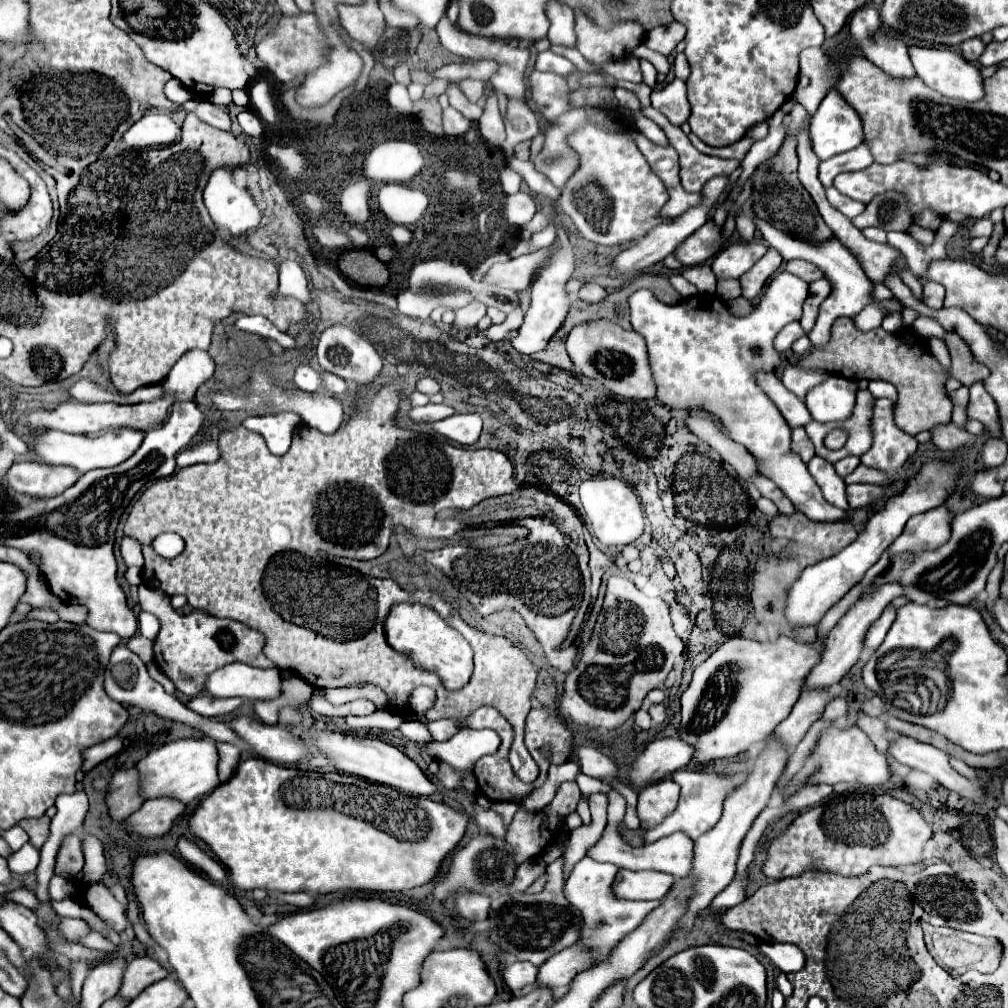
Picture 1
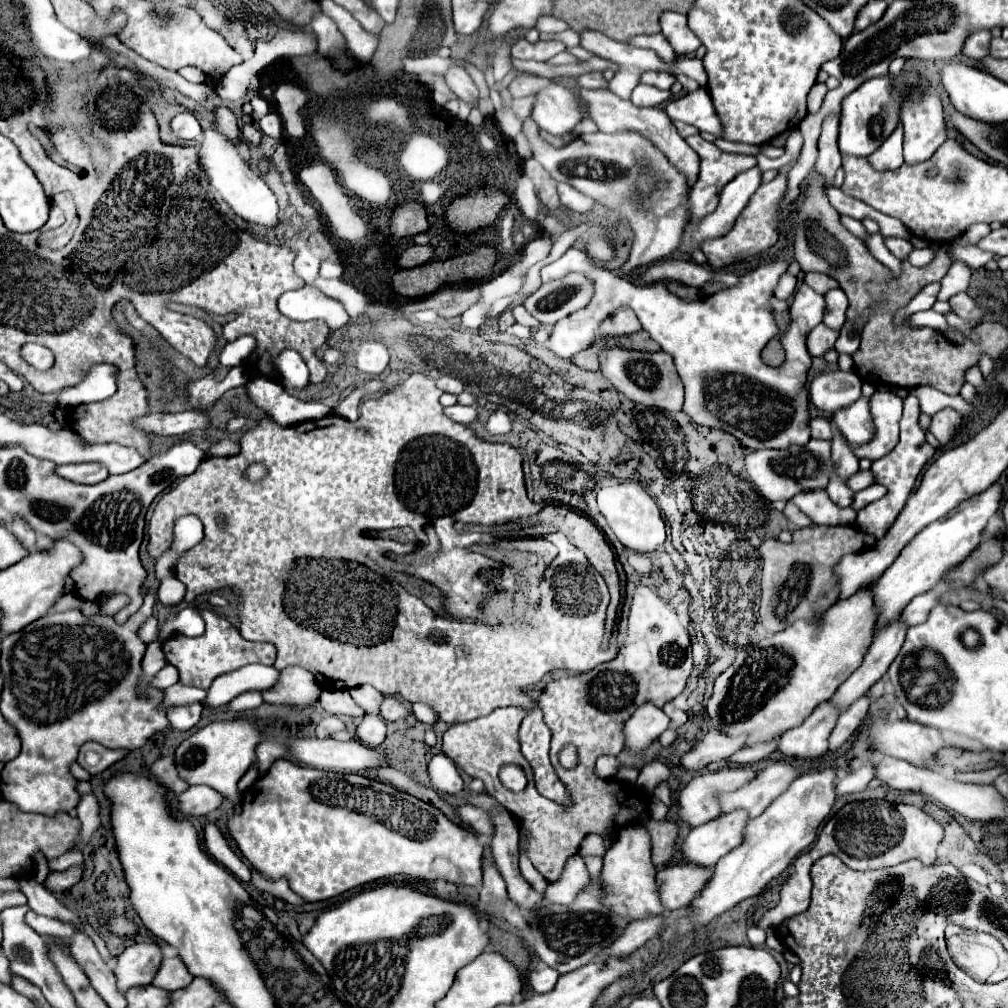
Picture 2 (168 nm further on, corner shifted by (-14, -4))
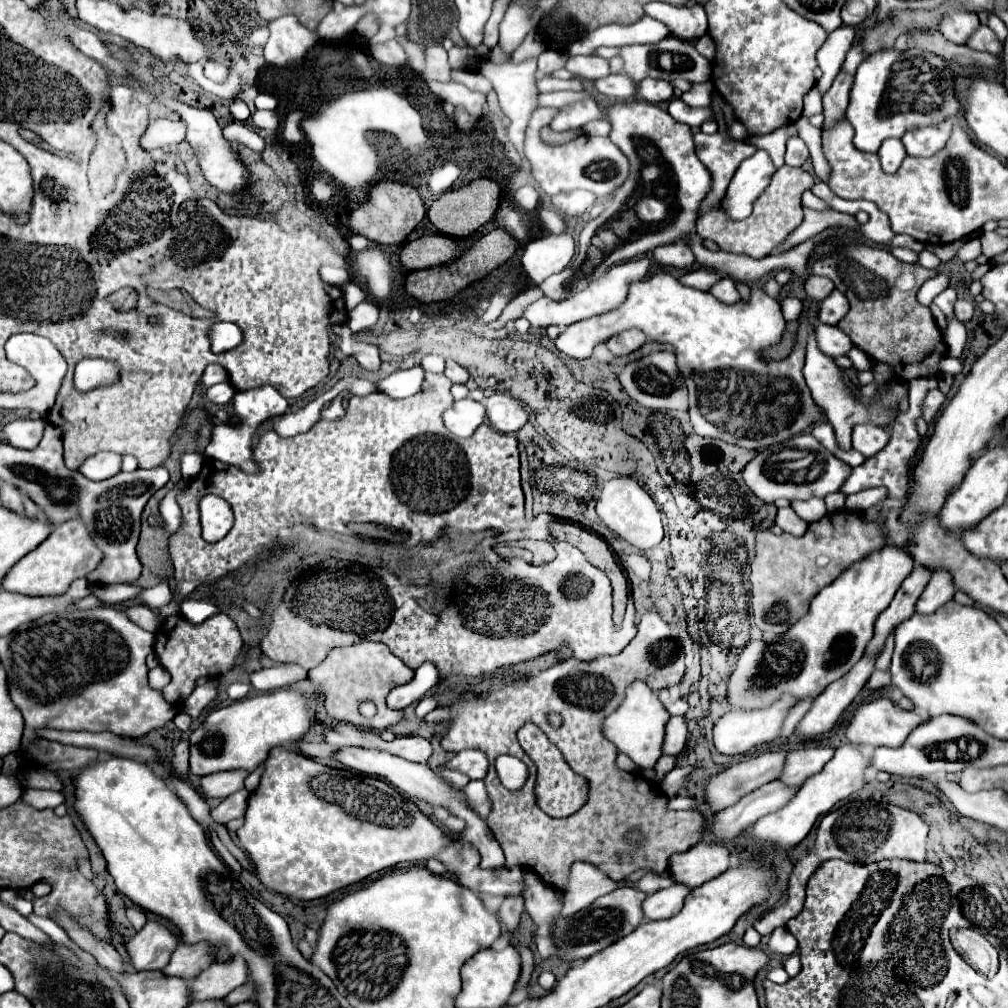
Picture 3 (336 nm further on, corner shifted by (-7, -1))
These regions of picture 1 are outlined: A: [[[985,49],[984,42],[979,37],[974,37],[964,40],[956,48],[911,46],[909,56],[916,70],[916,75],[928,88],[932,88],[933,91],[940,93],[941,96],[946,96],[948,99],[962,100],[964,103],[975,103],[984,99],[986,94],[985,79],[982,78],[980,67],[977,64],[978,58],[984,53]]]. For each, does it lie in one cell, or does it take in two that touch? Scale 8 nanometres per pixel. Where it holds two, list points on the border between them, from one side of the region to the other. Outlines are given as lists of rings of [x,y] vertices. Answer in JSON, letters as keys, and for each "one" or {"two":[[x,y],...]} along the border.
{"A":{"two":[[956,48],[967,61],[976,64]]}}

